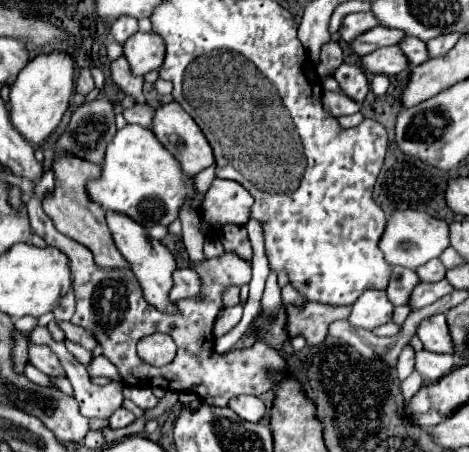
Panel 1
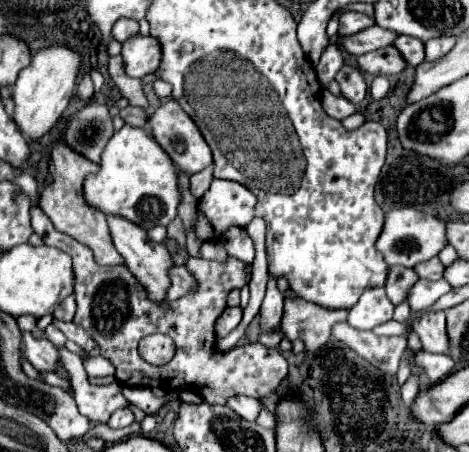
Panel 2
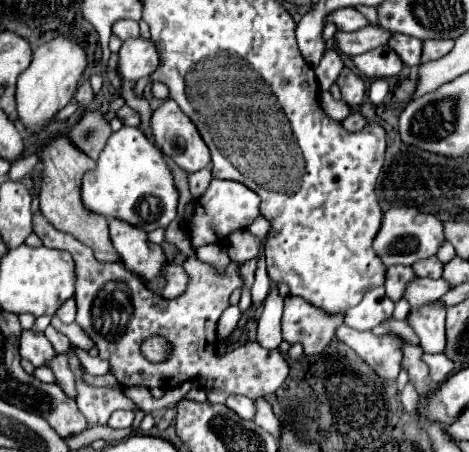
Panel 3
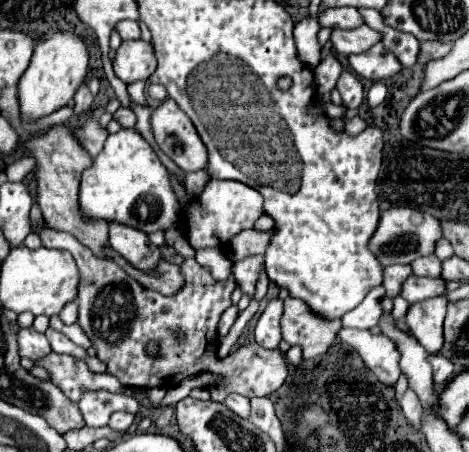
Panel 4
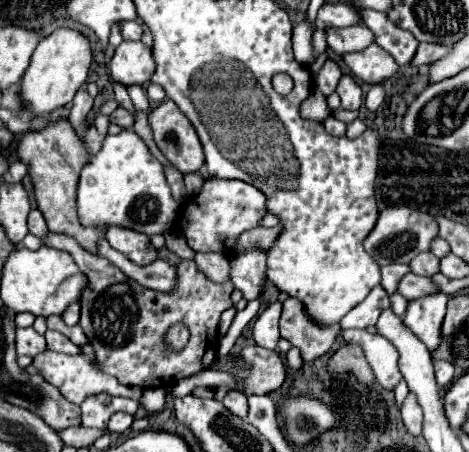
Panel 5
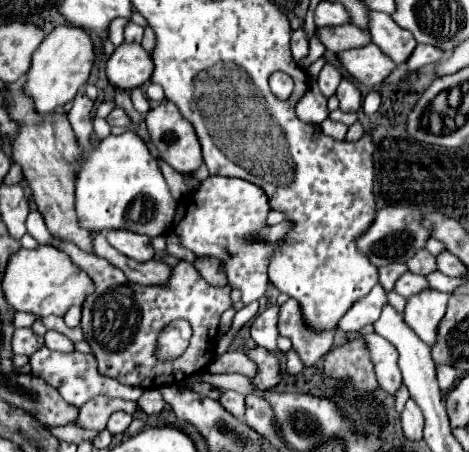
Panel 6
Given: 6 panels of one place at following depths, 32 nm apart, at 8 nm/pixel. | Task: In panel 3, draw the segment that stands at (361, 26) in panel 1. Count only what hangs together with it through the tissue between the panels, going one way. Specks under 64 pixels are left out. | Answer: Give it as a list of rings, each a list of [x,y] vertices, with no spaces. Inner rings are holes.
[[[354,8],[336,10],[336,12],[332,12],[332,14],[328,16],[328,20],[336,22],[336,24],[338,24],[338,30],[342,30],[342,32],[354,32],[354,30],[358,30],[358,28],[370,24],[370,22],[368,22],[358,10],[354,10]]]

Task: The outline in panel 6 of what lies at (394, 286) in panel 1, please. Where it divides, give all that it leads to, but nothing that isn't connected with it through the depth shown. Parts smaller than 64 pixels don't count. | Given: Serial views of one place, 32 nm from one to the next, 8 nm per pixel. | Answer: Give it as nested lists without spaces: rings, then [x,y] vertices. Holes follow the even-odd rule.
[[[396,262],[396,264],[382,266],[382,268],[380,268],[380,284],[382,284],[382,288],[384,288],[386,292],[392,292],[396,280],[398,280],[404,272],[408,272],[408,266],[406,266],[406,264],[398,264],[398,262]]]

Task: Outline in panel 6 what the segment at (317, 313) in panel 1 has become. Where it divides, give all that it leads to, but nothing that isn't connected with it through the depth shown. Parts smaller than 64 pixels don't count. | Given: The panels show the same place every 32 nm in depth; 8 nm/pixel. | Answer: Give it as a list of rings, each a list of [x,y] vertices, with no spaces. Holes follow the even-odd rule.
[[[288,298],[280,306],[278,330],[282,336],[290,338],[292,348],[302,358],[304,366],[314,366],[316,360],[322,358],[332,348],[334,334],[336,334],[336,328],[324,330],[324,332],[316,332],[316,330],[308,328],[308,324],[300,312],[300,304],[294,298]]]

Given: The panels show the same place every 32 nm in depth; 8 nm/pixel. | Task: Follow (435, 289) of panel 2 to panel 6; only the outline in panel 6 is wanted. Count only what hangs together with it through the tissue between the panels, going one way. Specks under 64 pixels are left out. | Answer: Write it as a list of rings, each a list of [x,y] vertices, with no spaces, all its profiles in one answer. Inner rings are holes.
[[[406,272],[398,282],[396,282],[396,292],[398,294],[402,294],[404,298],[412,298],[412,296],[416,296],[416,294],[420,294],[420,292],[424,292],[424,290],[428,290],[430,288],[430,284],[428,284],[428,280],[424,278],[424,276],[416,276],[416,274],[412,274],[412,272]]]

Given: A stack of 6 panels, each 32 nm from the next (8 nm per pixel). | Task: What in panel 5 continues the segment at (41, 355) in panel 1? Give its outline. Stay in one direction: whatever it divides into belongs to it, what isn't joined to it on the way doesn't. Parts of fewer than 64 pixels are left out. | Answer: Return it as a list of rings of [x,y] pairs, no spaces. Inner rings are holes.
[[[18,328],[16,330],[16,352],[20,356],[34,358],[36,354],[40,354],[44,350],[48,350],[46,340],[34,328]]]

